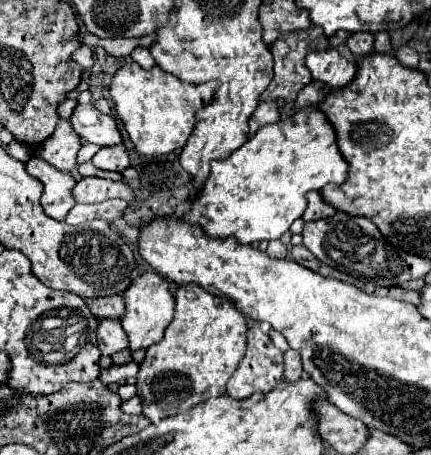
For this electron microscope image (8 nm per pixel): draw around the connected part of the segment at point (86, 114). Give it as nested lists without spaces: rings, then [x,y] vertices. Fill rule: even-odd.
[[[92,103],[78,105],[70,119],[72,119],[74,131],[88,143],[96,143],[96,145],[122,143],[122,137],[116,129],[114,117],[100,113]]]

